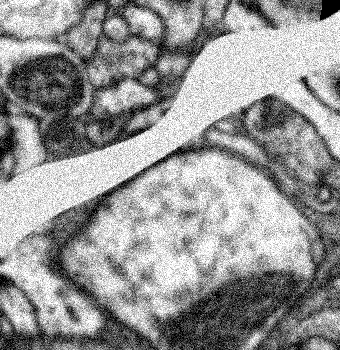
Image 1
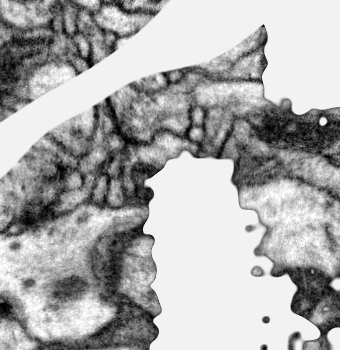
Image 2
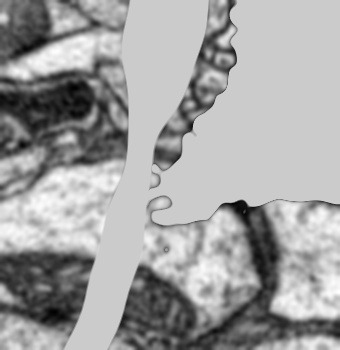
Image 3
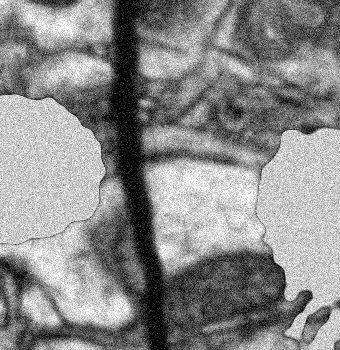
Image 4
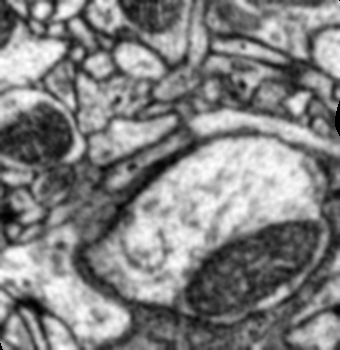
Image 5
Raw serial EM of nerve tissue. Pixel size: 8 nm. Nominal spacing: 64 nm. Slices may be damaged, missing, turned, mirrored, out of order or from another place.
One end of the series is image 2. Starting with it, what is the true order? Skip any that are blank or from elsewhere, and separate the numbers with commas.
2, 3, 4, 5, 1

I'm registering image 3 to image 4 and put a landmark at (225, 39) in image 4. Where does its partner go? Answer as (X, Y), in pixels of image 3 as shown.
(59, 24)

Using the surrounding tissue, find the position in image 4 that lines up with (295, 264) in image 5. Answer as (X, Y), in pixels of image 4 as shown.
(261, 299)

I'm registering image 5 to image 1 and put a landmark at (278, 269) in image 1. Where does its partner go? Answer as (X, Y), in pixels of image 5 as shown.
(281, 222)

